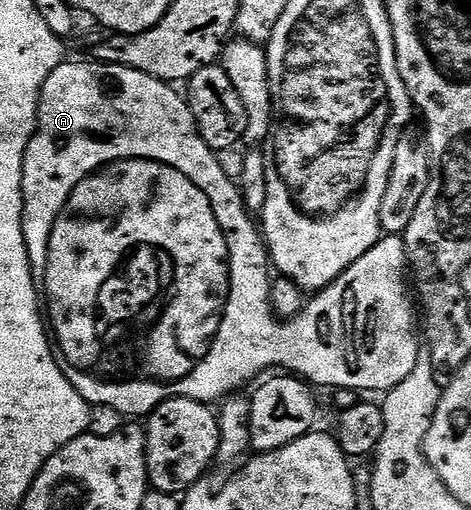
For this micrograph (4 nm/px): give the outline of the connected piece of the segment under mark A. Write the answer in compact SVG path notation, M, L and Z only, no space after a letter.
M66 59L61 62L61 68L51 71L47 83L43 83L41 88L41 98L37 108L37 129L33 132L33 138L27 147L25 158L23 159L23 183L21 184L21 190L23 191L23 215L21 216L21 222L23 223L23 239L27 243L27 255L34 272L38 271L45 264L46 253L44 249L46 240L49 238L49 225L53 225L53 217L57 217L57 209L61 209L61 201L64 201L65 193L73 185L73 181L77 181L77 177L81 177L81 171L93 169L93 165L98 165L100 161L106 161L109 157L126 158L127 156L141 156L143 159L152 159L153 156L159 157L161 162L171 163L177 169L184 170L187 174L187 179L191 183L195 183L195 187L199 187L199 191L203 191L203 195L207 195L207 199L211 199L211 207L215 211L215 219L219 219L219 227L223 231L223 239L227 239L227 251L229 252L229 298L227 299L227 307L225 308L223 319L219 323L219 331L213 336L213 342L207 351L207 355L198 363L195 371L191 371L191 375L187 375L187 379L183 380L183 383L187 385L185 387L185 397L187 399L206 403L220 402L222 399L236 394L240 390L237 388L240 385L247 384L256 373L261 373L264 369L273 369L276 365L282 365L285 368L282 370L286 374L296 375L308 382L310 386L330 385L333 391L338 391L341 388L349 388L352 391L366 389L369 393L381 395L395 388L399 383L403 383L403 379L407 379L407 375L411 375L411 371L415 371L415 363L419 356L419 350L417 350L419 321L418 318L417 321L413 318L413 305L415 309L415 301L411 296L410 286L407 284L407 258L404 240L397 235L382 236L377 245L371 247L371 251L367 251L367 255L363 255L355 263L351 263L351 267L347 267L347 271L343 271L343 275L339 275L339 279L335 279L326 289L314 292L295 316L288 319L278 317L273 312L273 304L269 302L271 258L262 234L259 232L258 222L257 225L253 222L256 220L251 216L249 210L245 208L245 200L242 199L241 190L235 184L234 178L227 176L223 171L223 167L219 167L217 153L209 149L207 143L200 137L200 131L197 129L196 121L193 118L192 111L189 110L186 98L180 92L177 94L173 89L176 88L172 84L155 79L151 75L143 75L143 71L135 71L134 69L119 67L118 65L106 65L98 63L93 59L90 59L90 61L72 61L72 59Z

